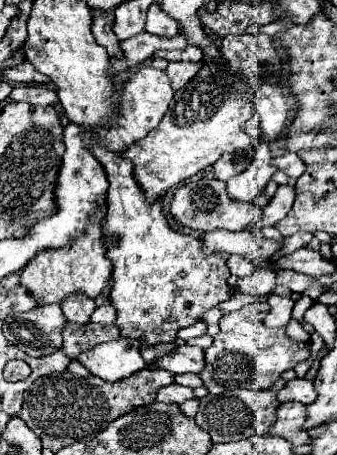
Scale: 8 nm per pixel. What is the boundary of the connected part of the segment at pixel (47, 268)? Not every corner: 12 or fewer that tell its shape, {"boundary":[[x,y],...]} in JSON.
{"boundary":[[105,204],[83,236],[27,262],[21,284],[39,304],[73,292],[97,298],[113,265],[101,230]]}

